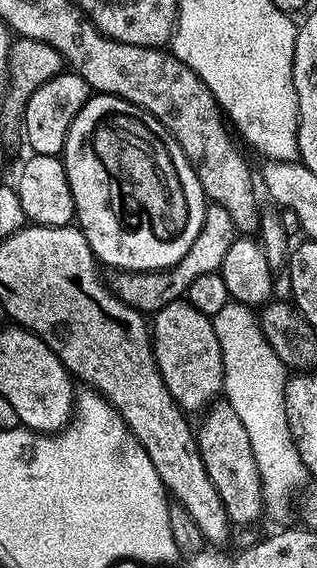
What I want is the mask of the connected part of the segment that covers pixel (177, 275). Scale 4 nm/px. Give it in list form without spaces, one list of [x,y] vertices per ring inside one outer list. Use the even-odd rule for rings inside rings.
[[[208,203],[201,230],[197,238],[193,238],[193,246],[185,250],[185,258],[181,258],[181,262],[157,272],[116,271],[113,275],[115,277],[110,277],[109,280],[111,290],[138,312],[144,314],[160,312],[165,306],[169,306],[169,302],[184,299],[190,283],[196,278],[201,278],[201,274],[217,272],[221,262],[225,260],[225,253],[229,250],[231,241],[236,239],[236,236],[237,229],[229,210],[225,210],[225,206],[220,204]]]

